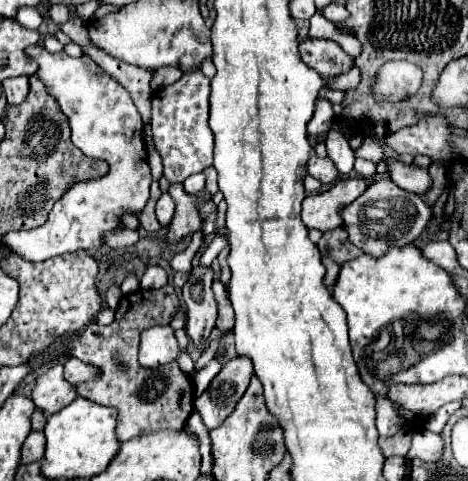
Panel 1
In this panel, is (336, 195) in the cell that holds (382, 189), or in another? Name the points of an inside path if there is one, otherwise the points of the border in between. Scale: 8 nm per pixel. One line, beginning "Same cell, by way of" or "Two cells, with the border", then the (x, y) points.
Two cells, with the border (342, 225), (340, 211), (343, 209), (343, 206), (347, 206), (347, 204), (359, 198), (367, 189), (369, 183)

